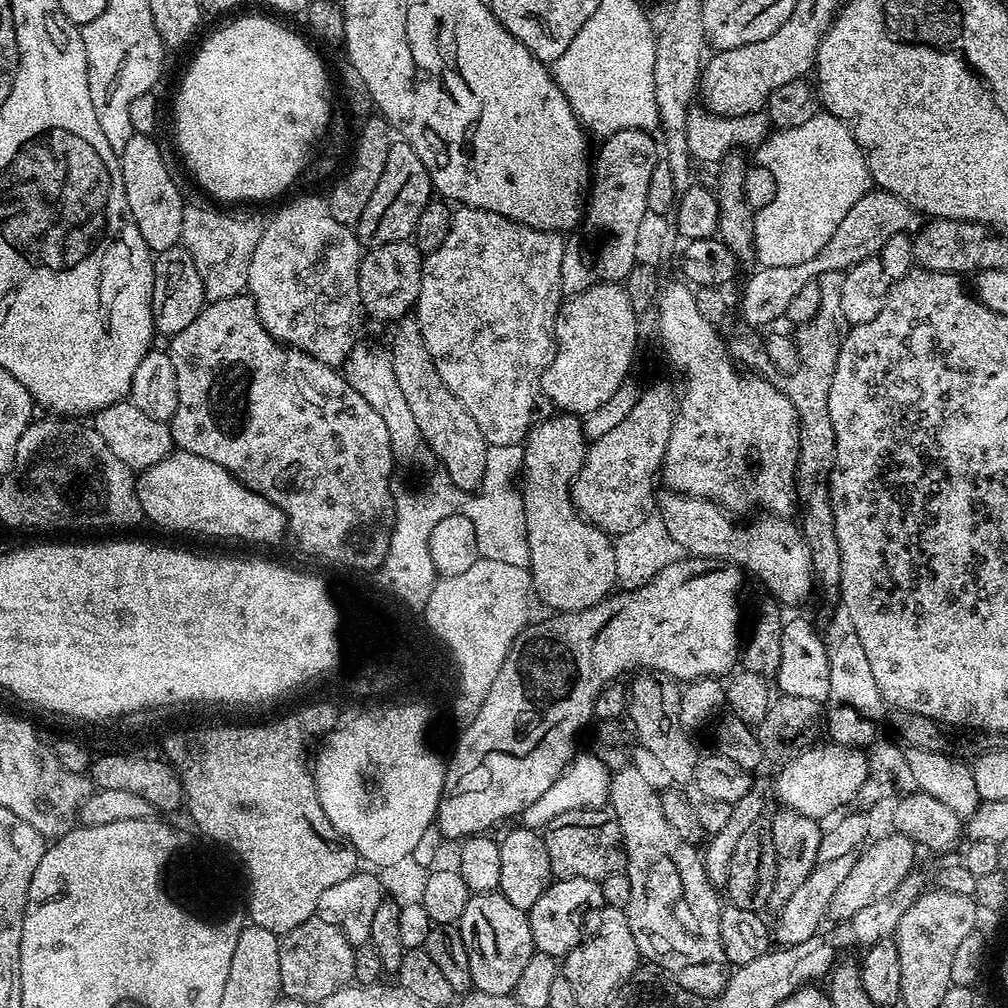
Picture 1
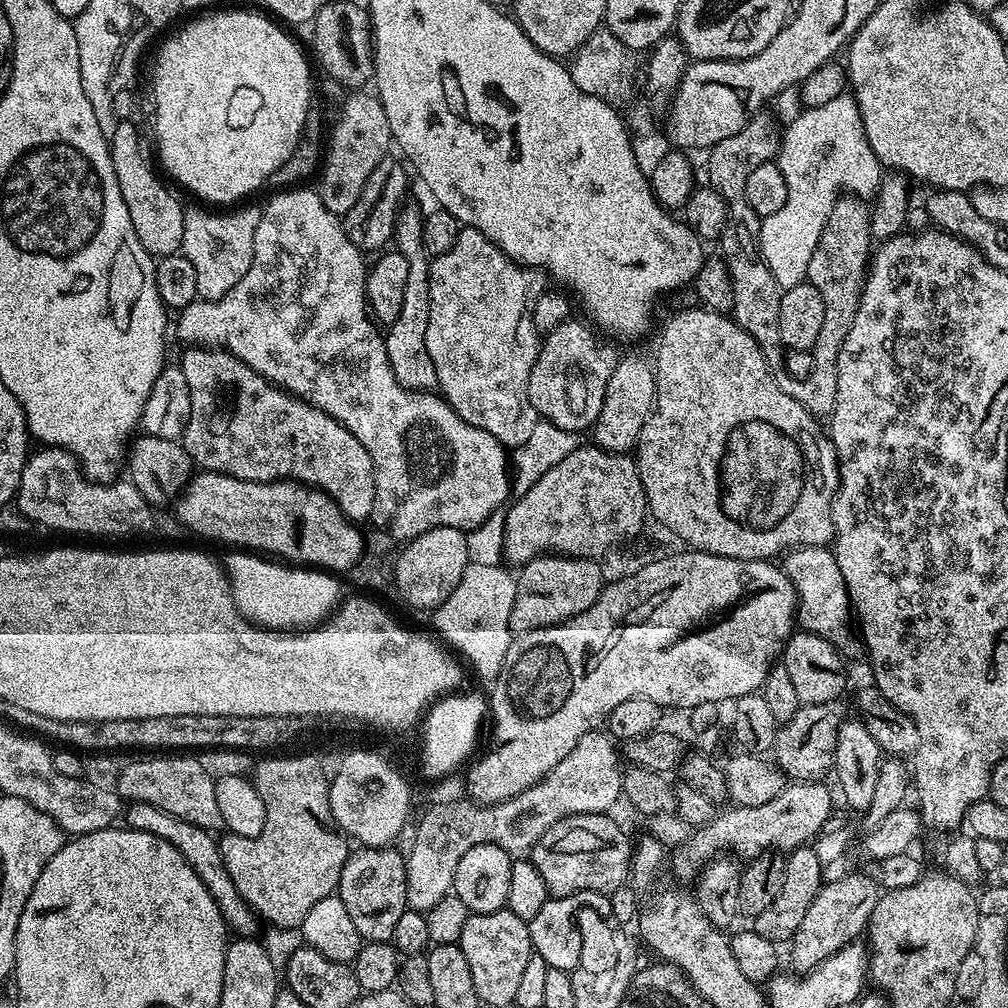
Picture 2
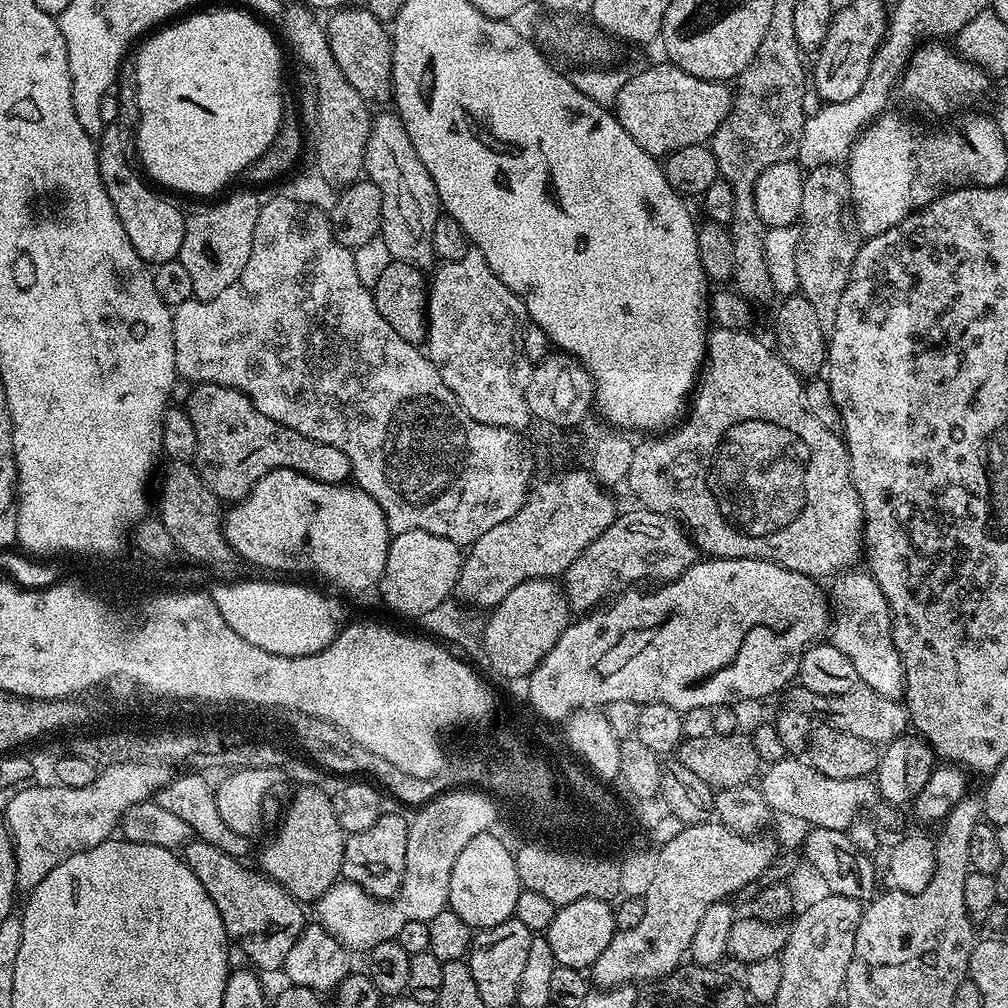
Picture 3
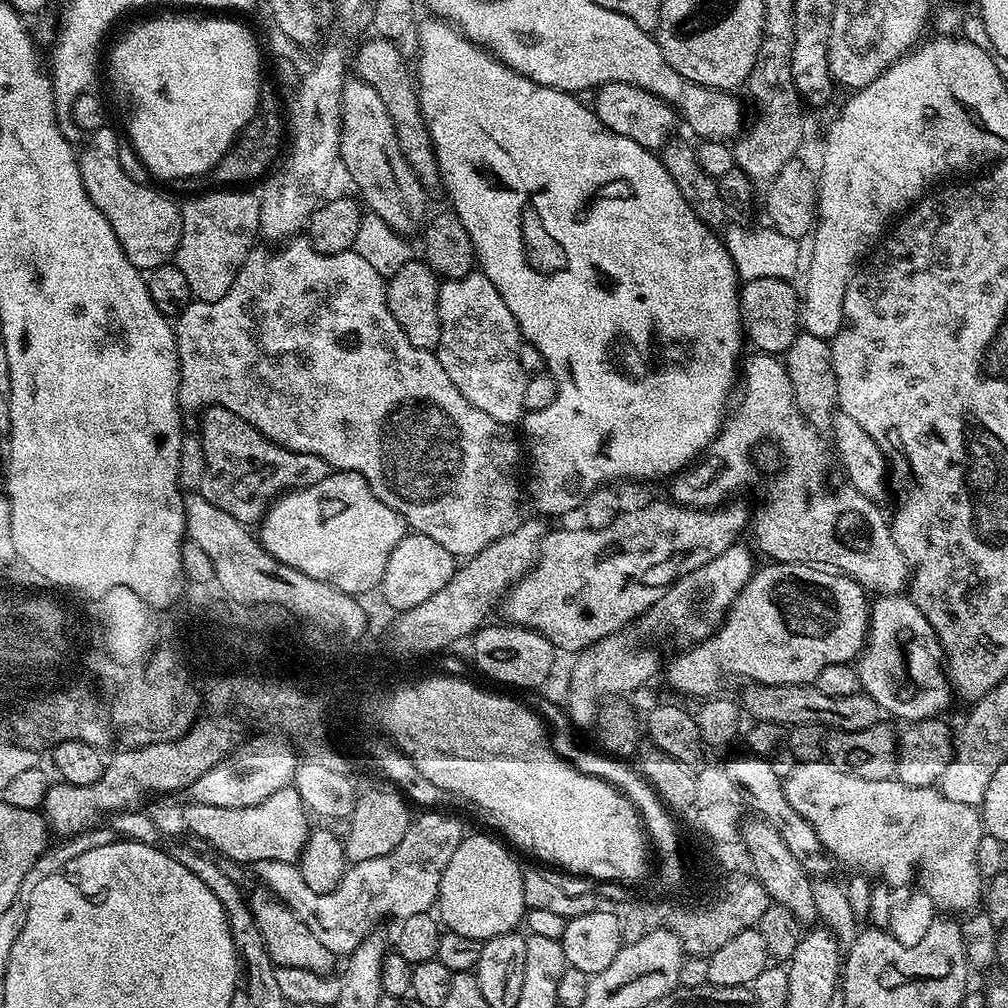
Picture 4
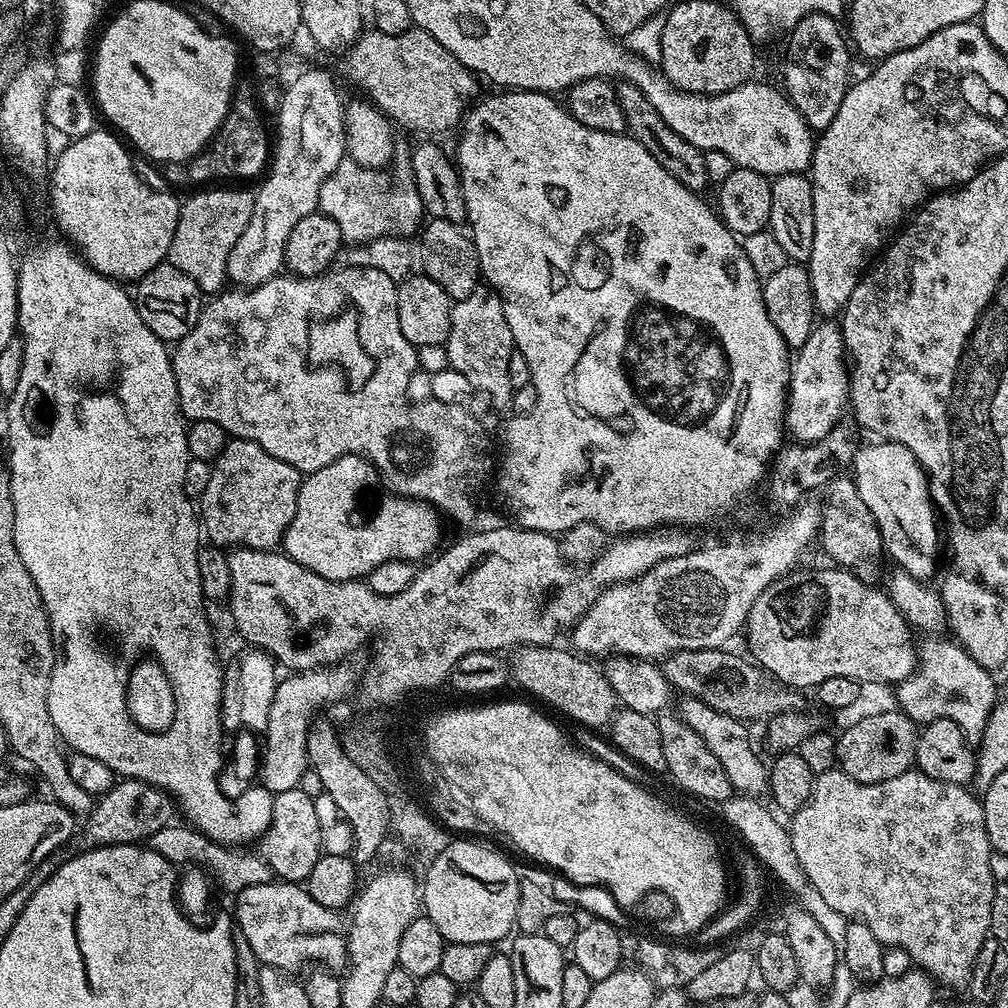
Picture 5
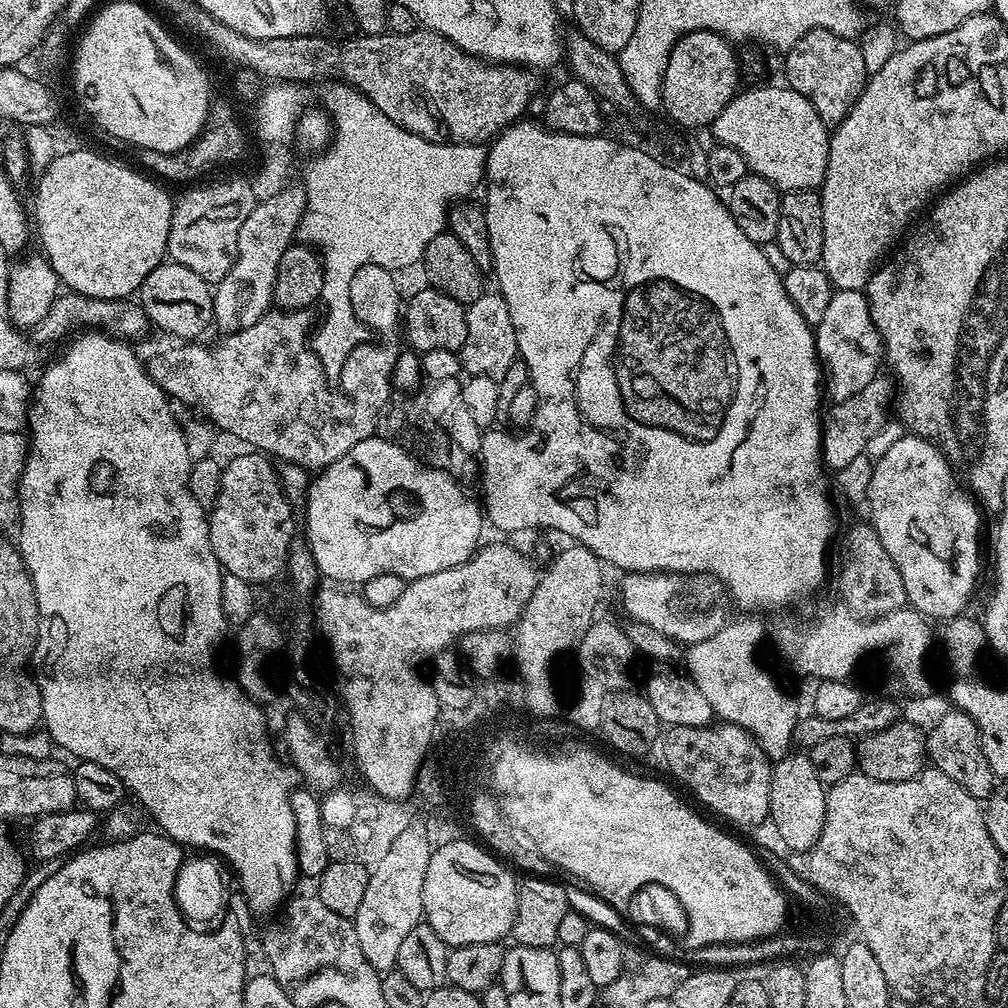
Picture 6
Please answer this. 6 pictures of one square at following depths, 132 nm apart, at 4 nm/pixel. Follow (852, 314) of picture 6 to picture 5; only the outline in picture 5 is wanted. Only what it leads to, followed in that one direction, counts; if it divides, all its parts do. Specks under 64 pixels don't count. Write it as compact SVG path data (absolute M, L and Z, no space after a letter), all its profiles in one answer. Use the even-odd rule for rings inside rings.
M822 320L814 325L808 340L797 349L790 366L785 427L789 435L802 444L815 443L826 436L839 423L838 416L850 398L850 370L845 358L843 329L839 323L834 323Z

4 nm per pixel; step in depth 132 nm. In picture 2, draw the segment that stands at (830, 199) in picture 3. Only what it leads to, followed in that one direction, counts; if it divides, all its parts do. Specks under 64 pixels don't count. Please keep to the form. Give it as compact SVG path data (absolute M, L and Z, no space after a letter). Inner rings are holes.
M851 194L841 195L837 199L808 266L806 280L815 286L818 294L822 294L824 317L822 330L818 330L816 347L811 349L812 373L801 383L804 385L800 389L795 389L794 395L813 414L819 413L819 408L823 406L824 392L835 393L838 384L838 350L842 350L842 342L846 342L846 334L850 334L856 307L860 305L860 290L870 262L874 233L869 205L867 208L864 204L867 203L861 197Z

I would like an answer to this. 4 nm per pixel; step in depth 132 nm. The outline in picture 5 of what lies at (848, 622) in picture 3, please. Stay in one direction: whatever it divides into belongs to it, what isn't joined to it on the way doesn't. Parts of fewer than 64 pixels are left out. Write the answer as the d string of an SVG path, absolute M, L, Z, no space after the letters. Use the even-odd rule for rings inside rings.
M932 634L919 641L918 659L916 668L899 684L895 685L896 700L899 711L905 712L911 720L927 722L937 718L953 720L969 738L979 738L983 734L987 720L991 716L992 708L995 707L998 695L998 680L995 680L993 673L984 668L978 662L974 662L971 654L960 647L951 639L940 640L939 635Z

